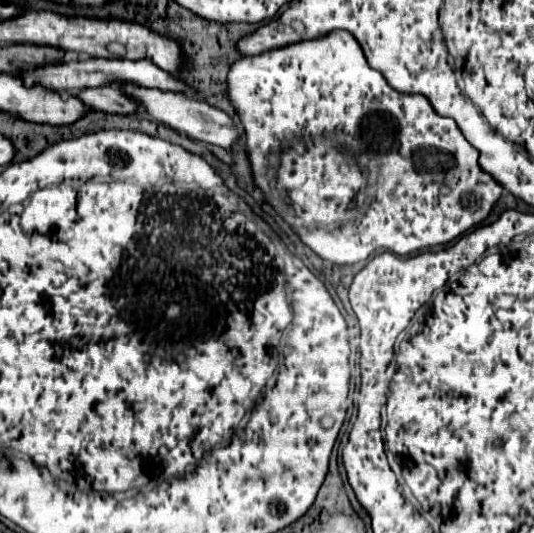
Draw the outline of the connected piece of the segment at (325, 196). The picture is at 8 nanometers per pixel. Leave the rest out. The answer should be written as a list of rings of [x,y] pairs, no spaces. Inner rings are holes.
[[[333,30],[333,34],[323,34],[321,38],[289,44],[285,48],[273,48],[259,56],[239,58],[237,62],[233,62],[233,68],[229,68],[227,74],[227,96],[237,116],[241,118],[246,147],[247,144],[253,144],[251,170],[255,185],[298,234],[301,242],[307,244],[319,258],[331,264],[357,264],[367,260],[373,252],[411,256],[433,246],[449,244],[457,236],[483,222],[503,194],[501,184],[497,184],[491,174],[485,174],[479,168],[479,154],[465,140],[455,120],[439,116],[429,100],[421,94],[403,94],[393,90],[385,82],[383,74],[373,70],[365,62],[361,46],[357,46],[357,40],[347,30]],[[323,122],[325,126],[329,126],[329,130],[339,128],[347,136],[361,136],[361,142],[367,144],[371,152],[365,156],[359,148],[353,148],[349,152],[349,148],[343,148],[337,138],[319,136],[323,132],[319,124]],[[273,151],[281,151],[281,164],[275,168],[275,174],[271,178],[270,169],[273,164],[268,159]],[[363,158],[381,160],[376,196],[367,212],[363,212],[363,208],[371,202],[371,196],[367,192],[371,188],[371,182],[367,166],[359,162]]]

